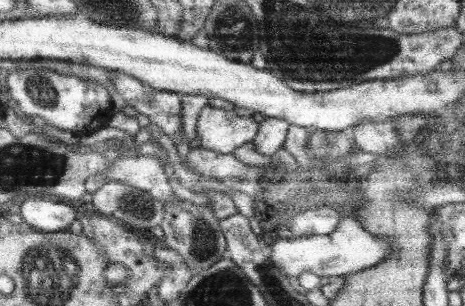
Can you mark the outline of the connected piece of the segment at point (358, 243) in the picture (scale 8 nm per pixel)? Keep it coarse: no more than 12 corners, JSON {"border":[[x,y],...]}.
{"border":[[342,210],[328,235],[278,239],[265,253],[291,280],[344,277],[390,245]]}

